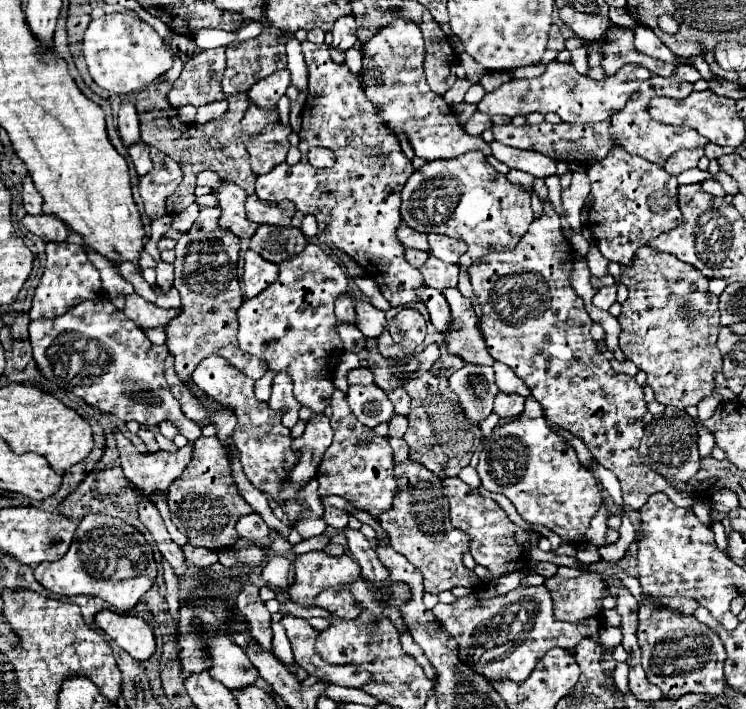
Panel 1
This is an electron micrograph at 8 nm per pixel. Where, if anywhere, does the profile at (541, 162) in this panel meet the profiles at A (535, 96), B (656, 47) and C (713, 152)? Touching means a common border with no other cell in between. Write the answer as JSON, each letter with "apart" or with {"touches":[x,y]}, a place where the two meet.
{"A":"apart","B":"apart","C":"apart"}

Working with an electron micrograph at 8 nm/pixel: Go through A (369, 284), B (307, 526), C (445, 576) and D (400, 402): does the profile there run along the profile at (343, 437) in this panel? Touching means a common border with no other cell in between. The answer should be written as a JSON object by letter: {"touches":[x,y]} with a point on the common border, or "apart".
{"A":"apart","B":{"touches":[317,488]},"C":{"touches":[395,493]},"D":"apart"}

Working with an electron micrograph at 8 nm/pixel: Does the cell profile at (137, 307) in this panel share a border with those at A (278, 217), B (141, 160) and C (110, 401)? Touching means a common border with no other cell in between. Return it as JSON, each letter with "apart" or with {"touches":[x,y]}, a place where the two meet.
{"A":"apart","B":"apart","C":{"touches":[132,320]}}

